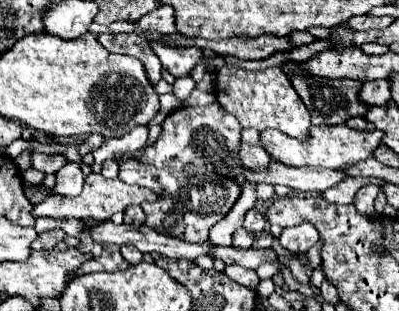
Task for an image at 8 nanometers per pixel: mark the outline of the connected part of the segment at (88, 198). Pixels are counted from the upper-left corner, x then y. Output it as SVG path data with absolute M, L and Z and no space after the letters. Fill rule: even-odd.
M90 174L86 176L86 182L84 182L84 190L80 196L74 196L74 198L68 198L68 196L48 196L44 202L36 204L32 214L38 218L38 216L50 216L50 218L80 218L80 220L86 220L86 218L92 218L92 220L108 220L112 218L112 214L116 212L126 212L128 206L132 204L144 204L144 202L154 202L158 200L158 194L152 192L152 190L146 190L142 186L128 186L124 184L122 180L118 178L104 178L102 174Z

